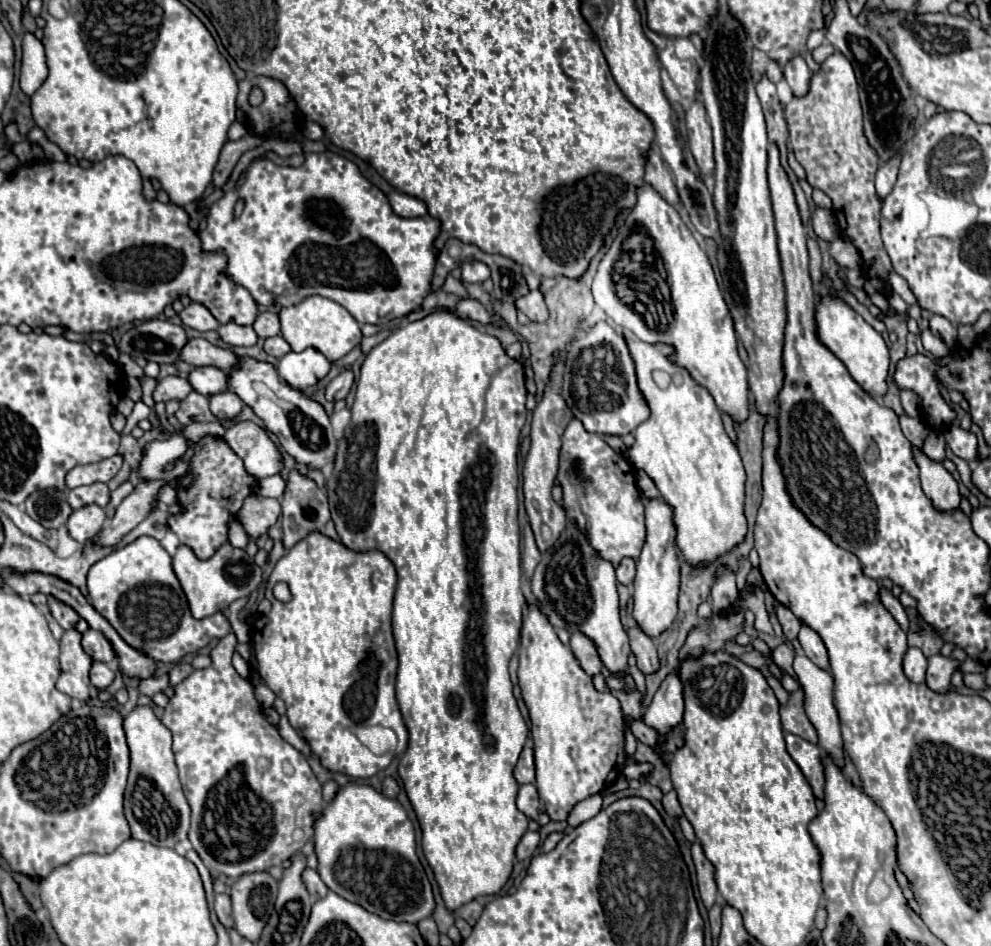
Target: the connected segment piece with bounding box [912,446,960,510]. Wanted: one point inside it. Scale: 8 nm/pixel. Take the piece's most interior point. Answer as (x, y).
(937, 482)

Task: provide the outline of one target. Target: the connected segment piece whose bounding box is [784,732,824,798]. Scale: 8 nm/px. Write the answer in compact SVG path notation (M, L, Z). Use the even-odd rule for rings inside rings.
M784 732L786 750L792 756L792 760L800 766L802 774L806 776L808 784L812 786L812 792L816 798L822 798L824 794L824 764L822 764L822 750L818 750L816 744L806 742L800 736L794 736L790 732Z

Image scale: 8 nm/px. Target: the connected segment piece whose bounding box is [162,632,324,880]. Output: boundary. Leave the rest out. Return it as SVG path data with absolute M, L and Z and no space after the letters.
M234 632L222 638L210 654L212 666L194 670L178 684L176 694L162 714L162 724L172 732L172 750L180 782L192 808L188 840L208 868L234 880L242 874L282 866L284 860L296 854L314 836L314 820L324 808L322 786L306 758L278 734L276 726L266 722L254 698L252 684L234 670L232 654L236 644Z

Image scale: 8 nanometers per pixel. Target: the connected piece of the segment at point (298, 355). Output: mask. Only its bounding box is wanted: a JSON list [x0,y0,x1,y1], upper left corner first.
[278,348,330,388]

